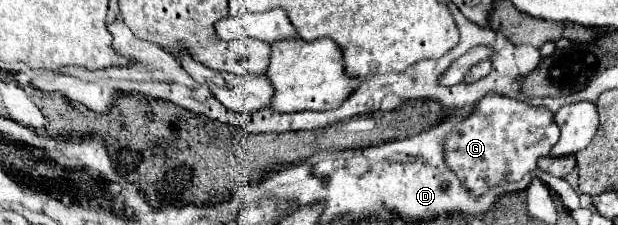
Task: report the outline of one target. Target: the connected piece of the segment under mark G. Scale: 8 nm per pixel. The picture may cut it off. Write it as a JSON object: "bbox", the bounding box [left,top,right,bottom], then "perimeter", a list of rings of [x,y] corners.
{"bbox":[444,91,560,197],"perimeter":[[[490,91],[482,95],[474,111],[444,137],[444,161],[452,173],[460,177],[464,189],[470,191],[472,197],[480,197],[498,183],[520,181],[526,173],[536,169],[538,159],[550,153],[558,137],[560,129],[550,109],[532,107]]]}

